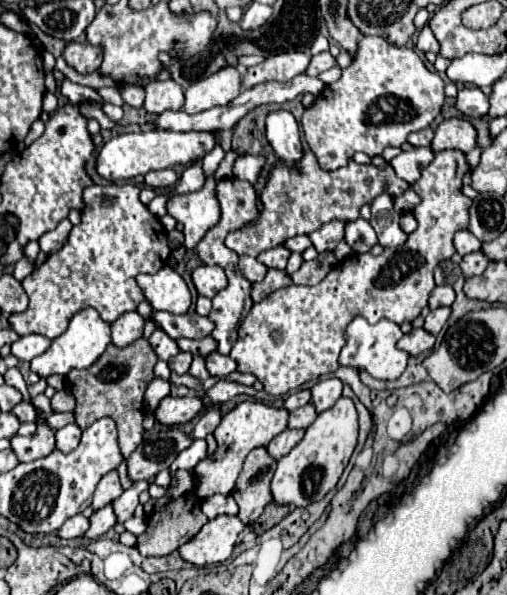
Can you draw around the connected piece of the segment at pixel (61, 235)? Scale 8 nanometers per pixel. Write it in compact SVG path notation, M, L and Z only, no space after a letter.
M64 219L54 231L48 231L40 237L40 249L46 255L56 253L58 249L62 249L62 245L66 245L66 241L70 237L70 229L72 229L72 223L68 219Z

